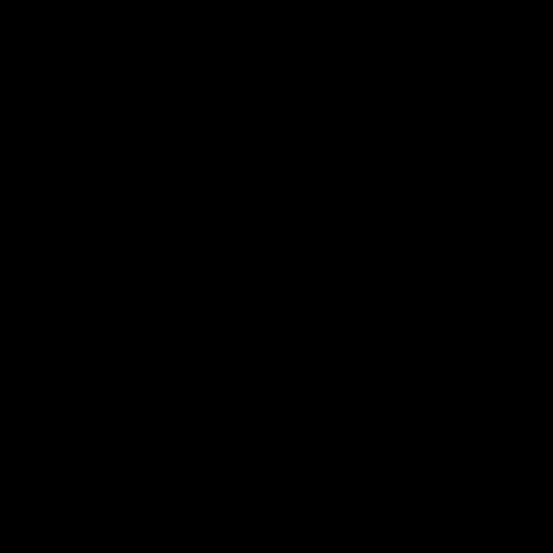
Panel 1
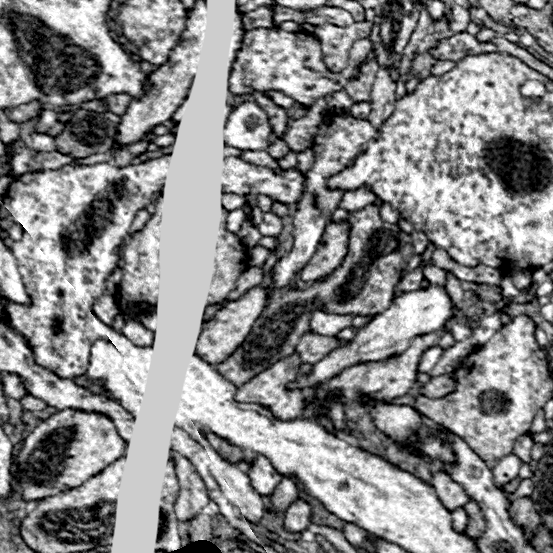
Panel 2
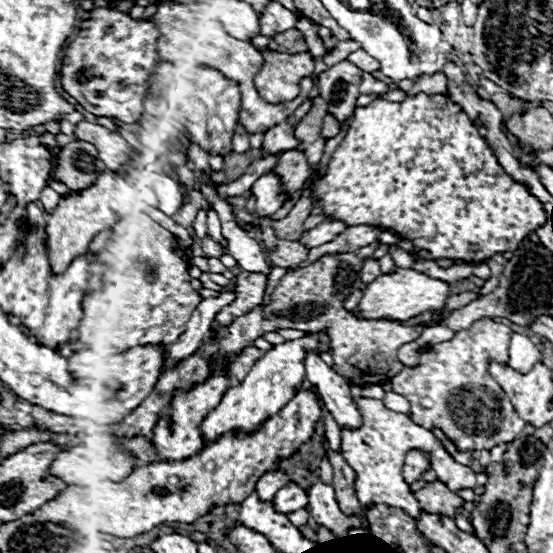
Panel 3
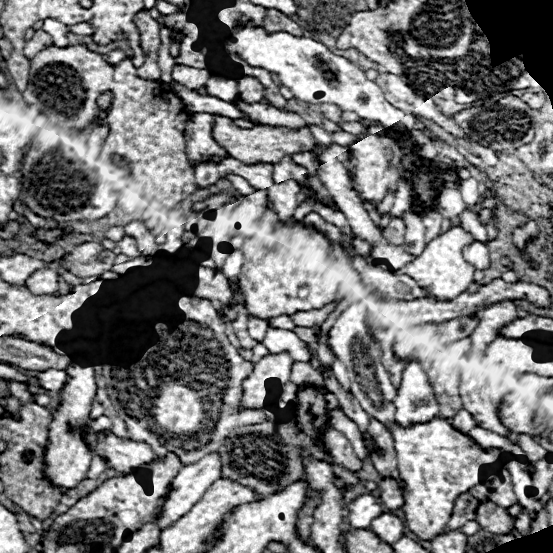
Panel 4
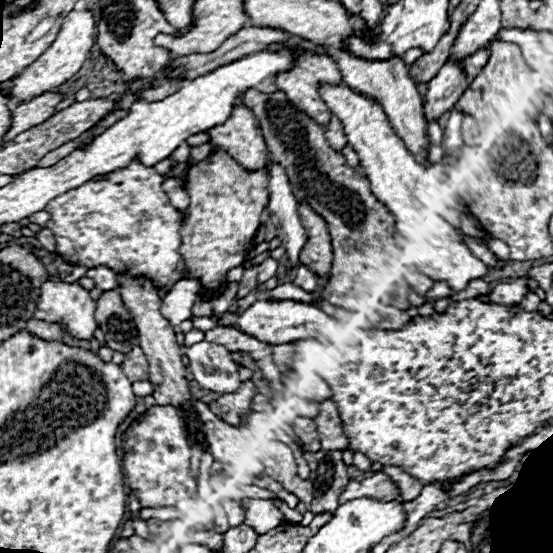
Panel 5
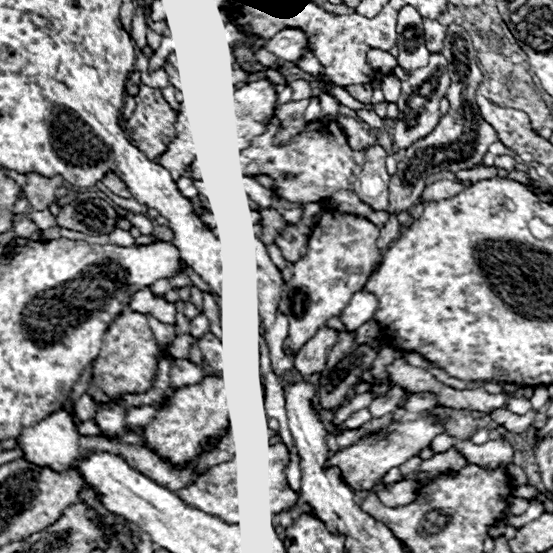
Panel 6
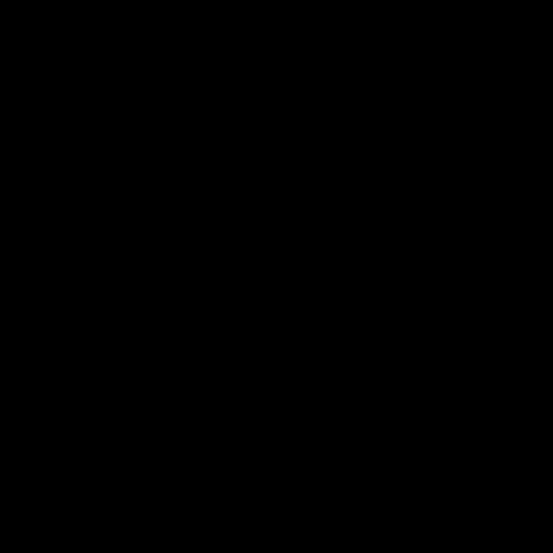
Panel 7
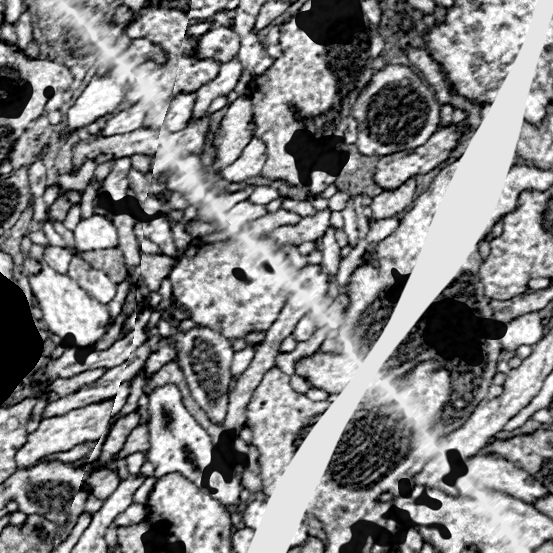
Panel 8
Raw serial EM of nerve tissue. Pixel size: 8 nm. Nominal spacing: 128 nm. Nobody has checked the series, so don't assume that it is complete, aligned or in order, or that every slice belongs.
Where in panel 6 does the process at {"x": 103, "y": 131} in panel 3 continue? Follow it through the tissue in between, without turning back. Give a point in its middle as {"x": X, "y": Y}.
{"x": 111, "y": 182}

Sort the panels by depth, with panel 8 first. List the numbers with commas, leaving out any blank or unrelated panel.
8, 4, 3, 5, 2, 6

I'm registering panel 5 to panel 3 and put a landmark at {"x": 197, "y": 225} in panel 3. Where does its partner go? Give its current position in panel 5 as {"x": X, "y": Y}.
{"x": 241, "y": 313}

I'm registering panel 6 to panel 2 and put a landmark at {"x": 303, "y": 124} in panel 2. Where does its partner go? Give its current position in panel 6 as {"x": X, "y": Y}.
{"x": 299, "y": 223}

